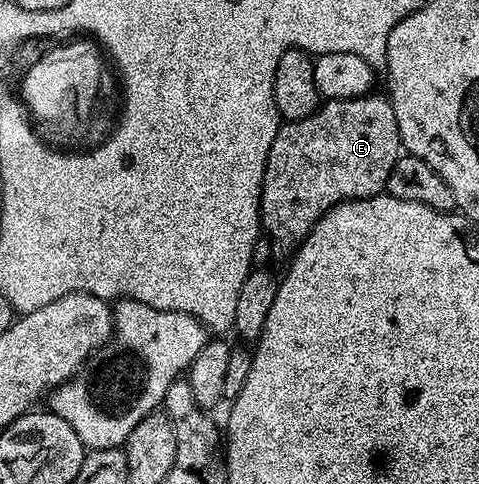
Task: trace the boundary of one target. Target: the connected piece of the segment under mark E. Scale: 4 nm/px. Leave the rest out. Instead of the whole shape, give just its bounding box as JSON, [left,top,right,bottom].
[259,94,401,258]

